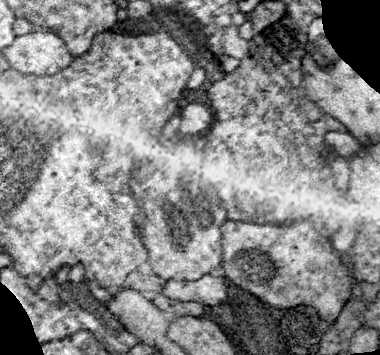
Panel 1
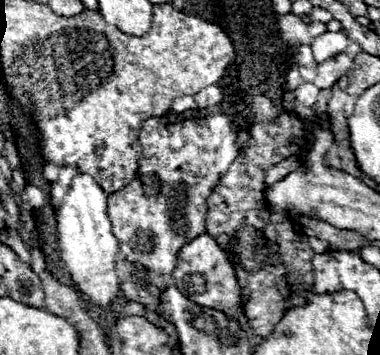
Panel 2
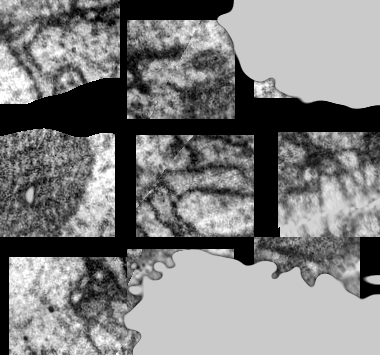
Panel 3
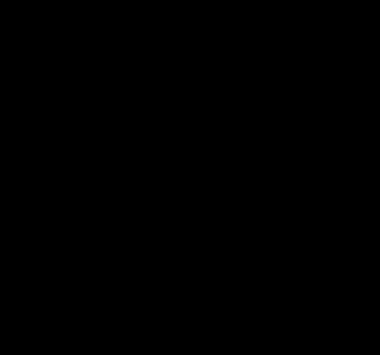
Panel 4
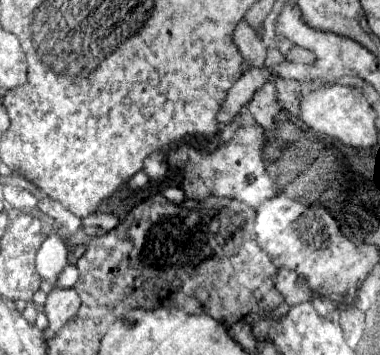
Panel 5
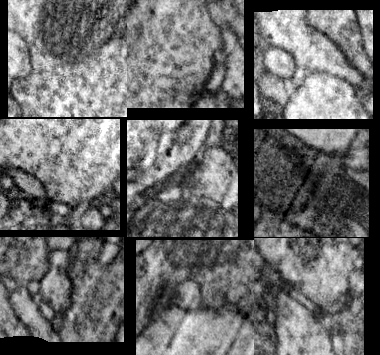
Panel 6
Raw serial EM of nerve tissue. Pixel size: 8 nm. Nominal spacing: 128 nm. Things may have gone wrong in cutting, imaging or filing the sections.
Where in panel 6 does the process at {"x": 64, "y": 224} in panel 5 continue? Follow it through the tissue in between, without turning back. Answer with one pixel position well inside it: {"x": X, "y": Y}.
{"x": 26, "y": 182}

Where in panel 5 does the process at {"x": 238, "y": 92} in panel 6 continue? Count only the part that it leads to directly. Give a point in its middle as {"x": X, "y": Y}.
{"x": 265, "y": 107}

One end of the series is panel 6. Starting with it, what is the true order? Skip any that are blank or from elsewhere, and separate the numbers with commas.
6, 5, 3, 1, 2

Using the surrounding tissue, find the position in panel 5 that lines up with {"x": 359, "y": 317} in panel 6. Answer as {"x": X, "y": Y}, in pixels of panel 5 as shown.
{"x": 375, "y": 316}

